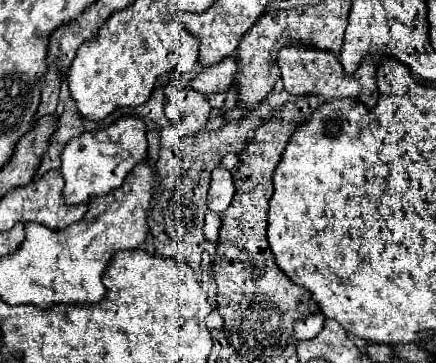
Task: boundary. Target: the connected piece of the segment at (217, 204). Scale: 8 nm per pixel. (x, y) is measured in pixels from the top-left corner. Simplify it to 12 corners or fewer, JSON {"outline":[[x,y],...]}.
{"outline":[[218,167],[210,181],[208,209],[222,215],[236,187],[230,171]]}

